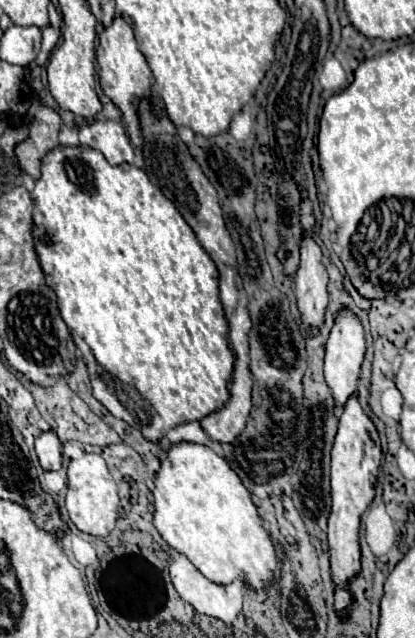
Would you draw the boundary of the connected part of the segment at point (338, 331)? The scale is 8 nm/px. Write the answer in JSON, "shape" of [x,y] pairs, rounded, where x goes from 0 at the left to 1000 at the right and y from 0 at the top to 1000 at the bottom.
{"shape":[[[822,489],[812,495],[783,549],[788,549],[788,555],[783,555],[783,599],[798,608],[807,636],[827,639],[836,633],[836,627],[846,624],[846,618],[860,614],[870,567],[880,558],[880,527],[875,527],[875,511],[865,508],[860,495],[851,495],[846,489]]]}

